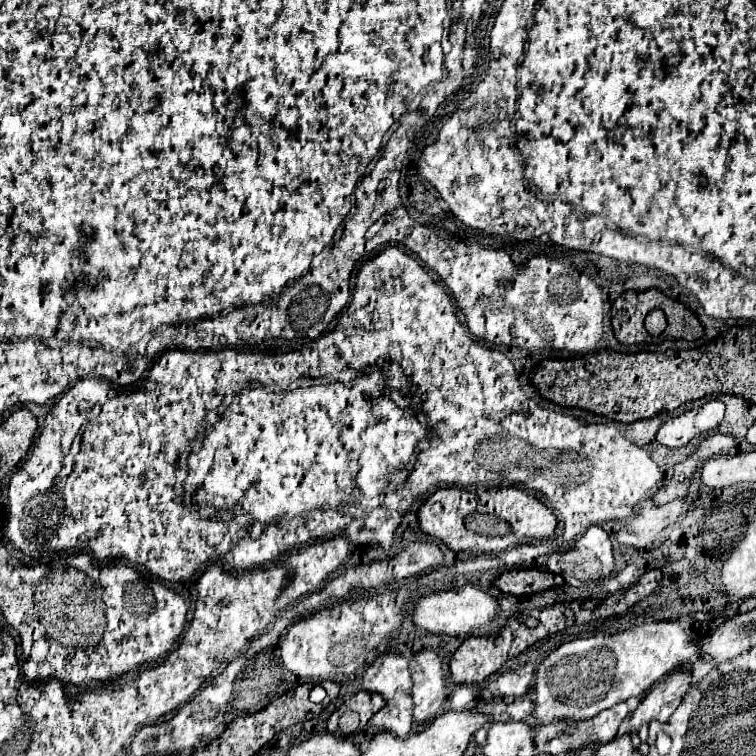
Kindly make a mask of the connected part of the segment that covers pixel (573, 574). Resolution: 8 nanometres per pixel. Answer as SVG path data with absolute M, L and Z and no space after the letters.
M590 527L568 551L553 553L547 567L572 587L608 579L614 567L608 533L600 527Z

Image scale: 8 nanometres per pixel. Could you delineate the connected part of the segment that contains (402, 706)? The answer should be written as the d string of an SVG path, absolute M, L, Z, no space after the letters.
M398 693L370 719L370 725L398 737L408 737L412 729L412 697L408 693Z

